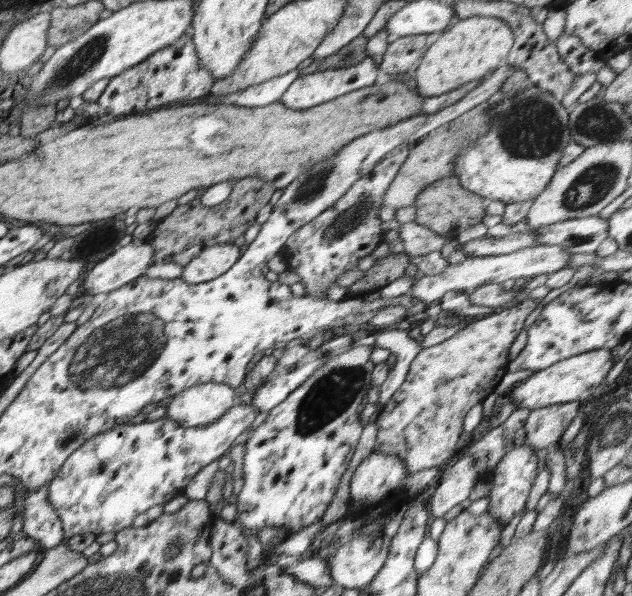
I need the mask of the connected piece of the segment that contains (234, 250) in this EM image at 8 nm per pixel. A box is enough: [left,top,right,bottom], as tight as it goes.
[181,244,241,284]

